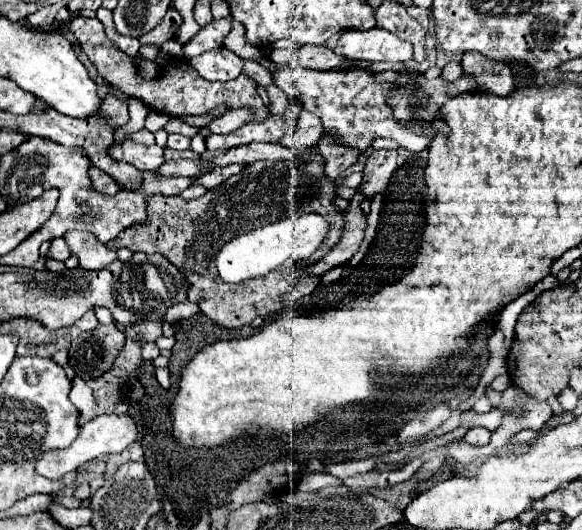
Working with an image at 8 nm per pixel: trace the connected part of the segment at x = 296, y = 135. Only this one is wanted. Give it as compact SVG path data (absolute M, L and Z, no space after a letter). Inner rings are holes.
M301 113L297 129L293 133L285 135L285 139L281 139L281 143L291 149L307 149L307 147L317 145L319 137L321 137L321 123L317 123L317 119L313 119L313 115Z

